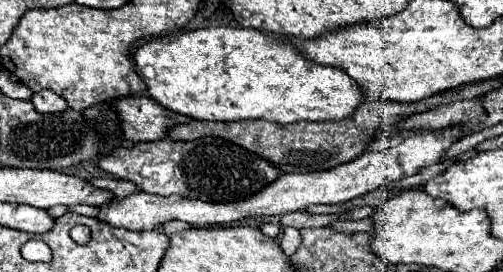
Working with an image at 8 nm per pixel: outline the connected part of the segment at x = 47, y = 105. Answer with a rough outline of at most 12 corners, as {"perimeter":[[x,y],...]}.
{"perimeter":[[49,90],[33,94],[35,110],[41,114],[67,110],[59,94]]}

